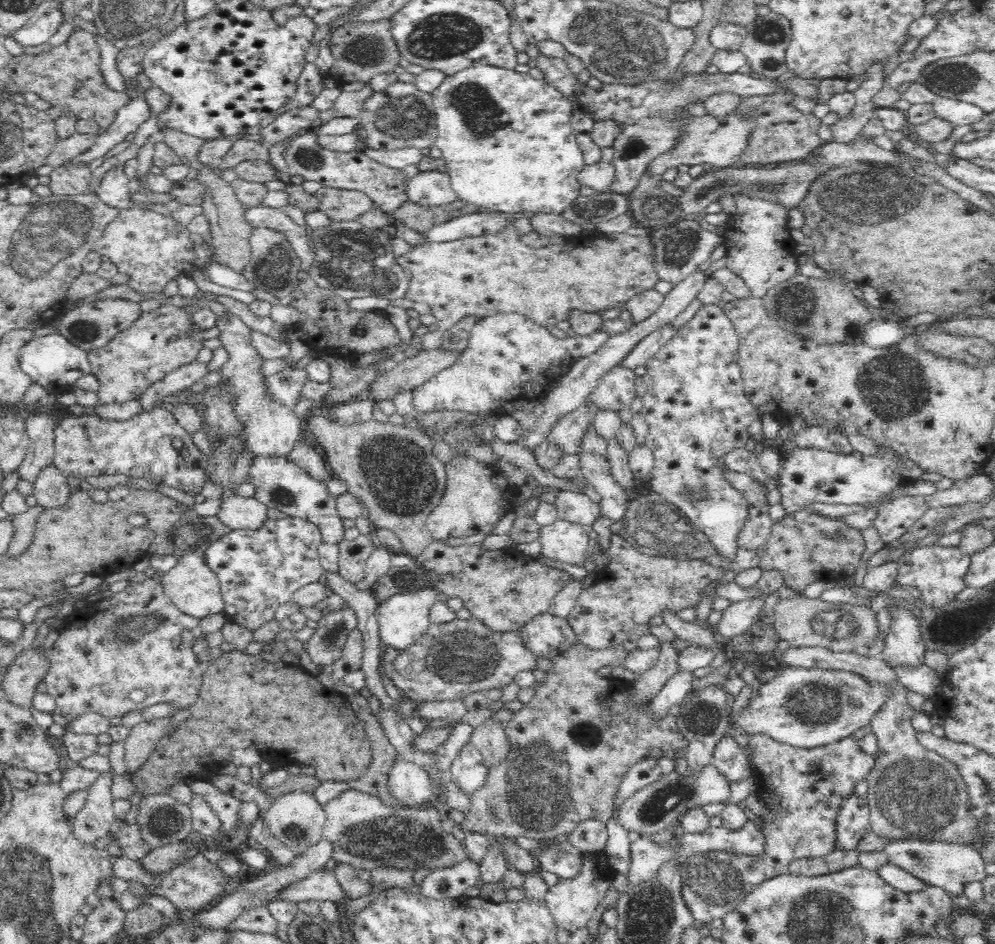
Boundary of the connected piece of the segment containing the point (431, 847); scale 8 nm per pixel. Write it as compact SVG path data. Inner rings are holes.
M349 789L334 798L323 807L325 811L325 823L322 827L321 838L332 843L333 853L331 858L339 863L348 863L359 869L371 871L376 867L410 867L428 868L429 870L442 867L451 867L462 859L468 858L464 842L458 841L450 831L444 829L442 819L436 808L401 806L397 809L386 807L376 796L362 793L355 789Z

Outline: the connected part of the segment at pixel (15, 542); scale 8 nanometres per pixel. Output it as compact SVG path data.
M38 503L36 506L28 507L24 512L15 514L10 518L14 527L14 534L7 548L8 555L22 554L30 546L35 531L35 522L44 512L44 509L44 506Z

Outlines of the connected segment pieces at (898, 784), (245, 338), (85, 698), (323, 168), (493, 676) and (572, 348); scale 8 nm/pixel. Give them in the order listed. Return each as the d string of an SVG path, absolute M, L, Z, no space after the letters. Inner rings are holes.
M820 646L790 647L782 653L782 659L790 666L844 670L860 676L870 685L888 690L888 700L870 722L871 733L879 743L874 768L867 776L869 791L865 797L872 831L890 840L912 837L972 844L973 832L978 824L970 814L965 782L960 780L960 774L956 774L956 780L953 780L941 765L939 756L918 743L918 731L912 721L916 712L907 700L909 691L900 683L895 670L884 663L880 653L829 650ZM958 786L960 790L957 792Z
M231 313L222 316L217 327L220 329L218 339L228 351L228 360L219 368L222 382L214 387L229 399L233 413L243 424L250 451L267 458L286 457L303 434L306 419L298 417L292 411L291 405L284 404L268 393L267 377L262 372L265 358L252 345L251 335L254 332L238 316Z
M147 577L142 582L134 582L130 580L127 588L121 592L116 593L113 596L106 598L106 600L98 600L94 604L87 604L87 609L84 609L84 614L80 614L80 618L76 618L76 622L72 622L67 629L57 629L59 637L56 638L55 645L52 646L51 651L51 669L45 675L44 690L47 690L47 694L50 694L56 700L56 708L54 713L62 715L66 724L70 724L76 716L80 714L86 714L86 712L97 712L108 718L110 717L122 717L130 711L143 711L144 709L156 705L156 704L170 704L173 709L192 707L199 698L200 688L203 682L203 664L199 661L198 656L195 655L193 650L193 644L195 640L204 636L205 633L199 625L199 618L184 613L178 609L178 607L172 602L171 598L164 592L164 587L160 582L156 581L152 577ZM142 690L147 693L146 699L136 704L132 702L129 695L132 691Z
M316 128L308 130L292 137L287 141L284 149L284 158L288 167L288 174L291 176L302 176L306 181L316 181L322 186L342 188L347 190L360 190L372 201L374 208L384 210L393 222L391 225L397 229L396 237L406 240L410 245L422 245L422 233L404 227L402 223L396 222L394 212L406 201L406 179L402 170L388 168L371 161L363 152L332 152L320 148L315 141Z
M456 617L450 622L445 622L442 624L430 623L429 627L425 630L425 633L417 639L416 642L413 642L410 646L407 646L405 650L395 650L389 649L389 647L384 647L384 653L381 656L381 671L383 672L383 677L387 677L397 688L400 688L406 699L400 703L396 702L395 710L403 716L403 718L408 721L410 717L418 717L416 713L416 706L420 706L422 702L434 702L434 700L464 700L468 694L472 692L478 692L478 690L490 690L490 688L504 688L508 684L514 682L515 677L523 671L533 672L536 668L536 660L538 658L525 647L525 644L522 642L520 635L517 632L505 633L505 632L496 632L490 630L481 620L471 617L468 620L461 620Z
M499 313L497 316L480 319L473 327L468 344L456 362L411 390L414 408L418 413L439 410L464 411L475 415L491 412L500 416L510 416L514 412L532 413L536 406L545 404L548 394L560 386L560 380L570 372L572 365L581 358L598 352L607 338L608 335L604 335L602 330L589 336L556 338L544 326L517 313Z

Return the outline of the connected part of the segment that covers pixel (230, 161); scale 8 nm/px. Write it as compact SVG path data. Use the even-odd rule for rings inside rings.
M242 136L234 139L228 152L217 162L215 171L221 173L225 170L232 170L239 162L256 159L263 160L272 164L272 158L268 152L268 147L262 143L262 140L246 140Z

